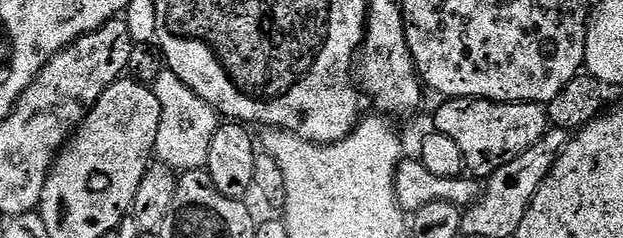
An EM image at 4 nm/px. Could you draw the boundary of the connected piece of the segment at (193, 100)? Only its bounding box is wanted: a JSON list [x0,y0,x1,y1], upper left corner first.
[152,68,220,171]

